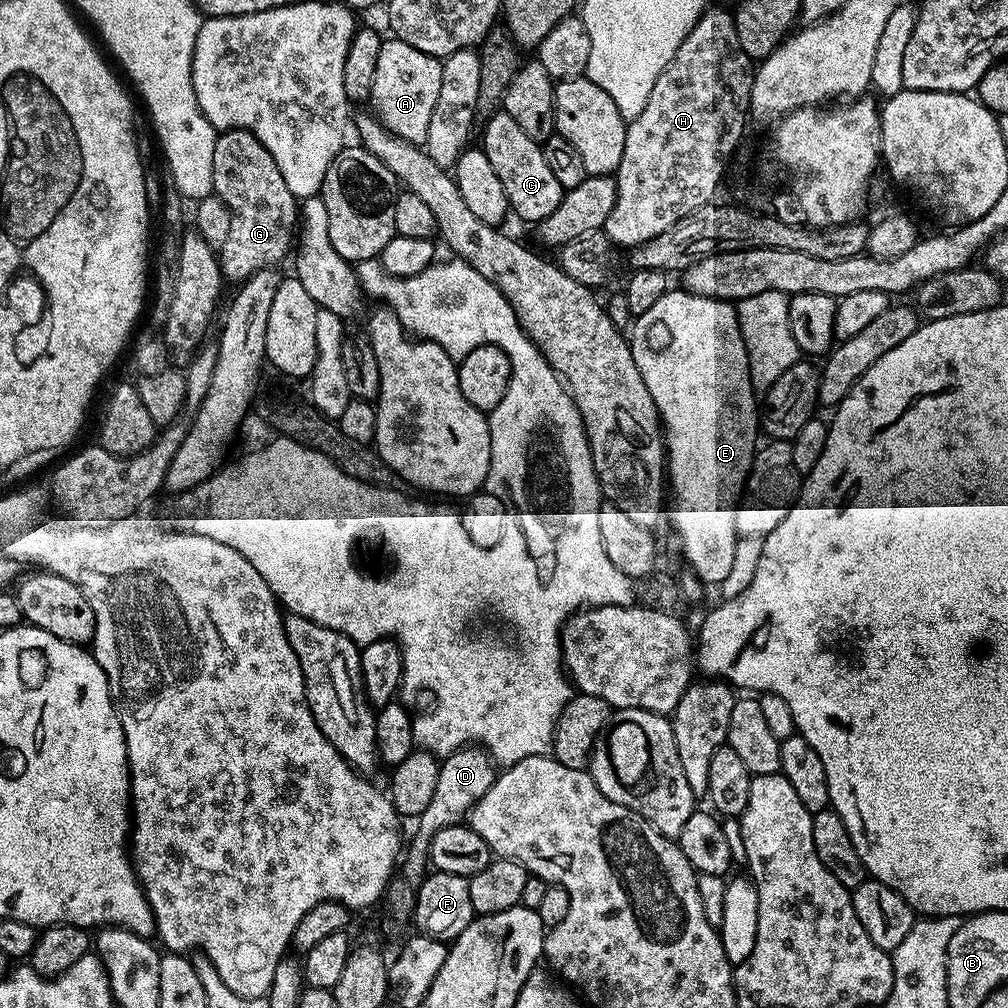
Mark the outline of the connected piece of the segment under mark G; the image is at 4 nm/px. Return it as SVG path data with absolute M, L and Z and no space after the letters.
M229 128L217 135L212 190L232 212L230 234L218 249L220 273L225 281L249 280L258 270L279 265L279 260L293 251L294 233L298 228L298 198L290 194L290 186L286 186L278 162L270 158L270 150L245 128Z

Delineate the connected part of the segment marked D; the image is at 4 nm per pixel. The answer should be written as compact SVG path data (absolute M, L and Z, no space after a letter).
M480 746L459 748L458 751L452 752L440 760L434 798L430 798L430 806L426 806L426 810L422 810L422 814L418 818L420 833L413 838L409 848L407 845L406 855L402 860L402 868L404 864L404 872L413 882L419 881L429 871L432 836L438 834L438 830L442 830L446 826L461 823L482 798L482 794L486 794L486 790L490 790L490 786L495 782L497 775L497 765L487 751Z

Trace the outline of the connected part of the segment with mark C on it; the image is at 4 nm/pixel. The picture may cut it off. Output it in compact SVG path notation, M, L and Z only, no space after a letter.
M498 111L487 117L484 128L482 147L486 158L490 158L490 166L494 166L494 174L498 174L502 182L502 190L506 190L508 207L513 213L517 212L524 220L538 222L546 218L546 214L554 214L558 202L562 202L565 189L554 178L550 166L546 166L543 147L530 134L526 134L510 118L510 114Z

